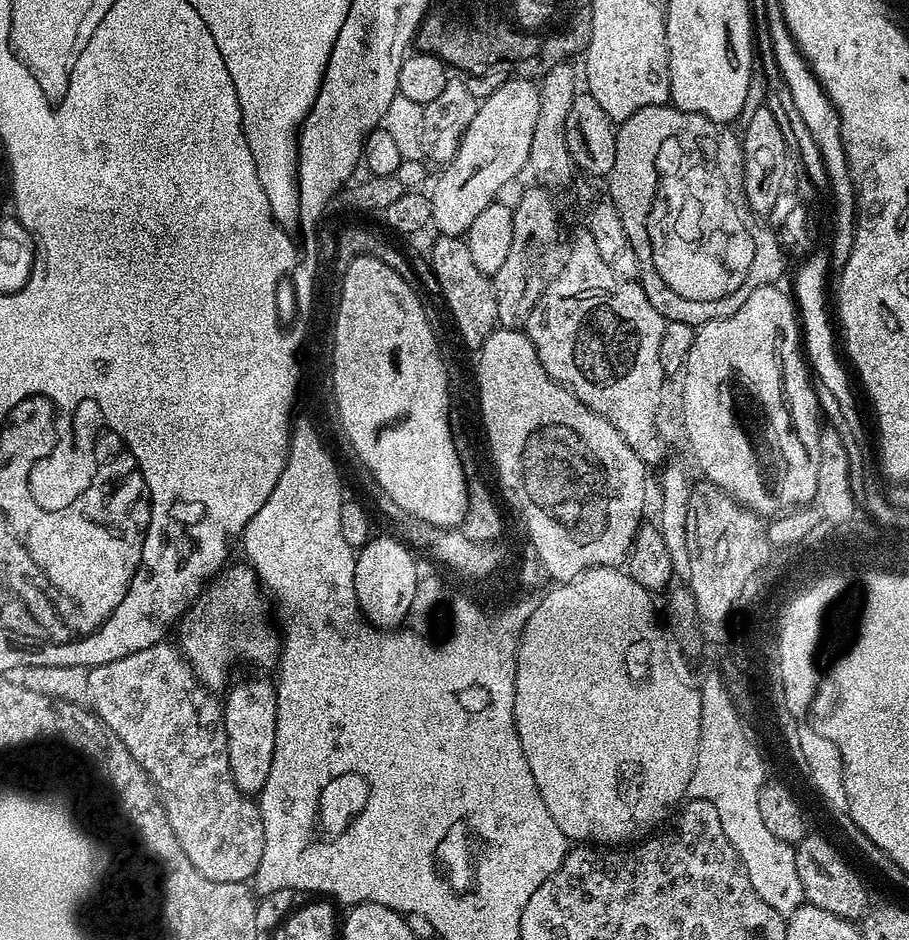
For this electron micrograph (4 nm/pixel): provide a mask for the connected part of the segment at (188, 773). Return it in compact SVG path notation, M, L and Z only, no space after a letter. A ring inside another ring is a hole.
M168 642L152 644L146 650L138 650L134 654L126 654L126 658L118 658L114 662L100 664L97 668L91 669L88 673L88 700L97 716L110 730L122 738L126 750L137 760L148 772L148 778L158 789L163 801L166 814L170 818L170 824L196 824L196 828L204 828L204 832L196 832L196 844L192 844L192 859L196 867L200 864L198 870L206 874L214 882L238 882L239 884L251 881L256 875L258 866L262 862L262 846L264 845L264 827L262 826L262 814L260 805L251 795L238 790L238 786L232 781L232 771L228 761L228 751L226 742L228 735L224 732L224 710L221 701L215 700L213 693L205 688L196 673L189 666L188 661L184 659L179 647L168 645Z

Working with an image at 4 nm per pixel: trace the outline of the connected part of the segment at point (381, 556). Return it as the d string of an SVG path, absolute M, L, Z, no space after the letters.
M392 534L373 535L366 547L356 552L354 594L364 619L376 628L396 630L408 619L418 579L413 549Z

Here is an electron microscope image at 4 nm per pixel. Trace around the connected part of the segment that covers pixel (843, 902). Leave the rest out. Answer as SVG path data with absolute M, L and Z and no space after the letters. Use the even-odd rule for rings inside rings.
M809 834L795 845L798 877L801 878L804 899L807 903L818 906L822 910L830 910L830 914L838 914L838 918L859 921L870 907L868 892L856 872L840 857L840 852L828 840Z

